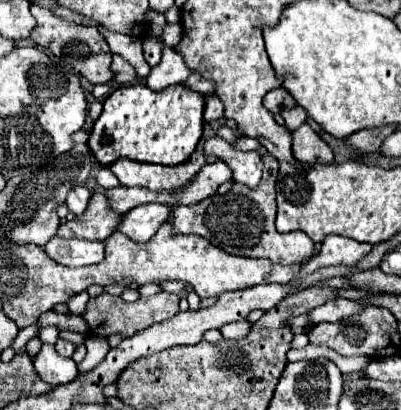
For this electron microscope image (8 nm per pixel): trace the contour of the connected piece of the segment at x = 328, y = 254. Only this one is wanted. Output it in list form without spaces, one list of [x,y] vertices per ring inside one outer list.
[[[332,233],[320,243],[318,259],[312,259],[310,263],[306,263],[304,269],[306,269],[306,273],[310,273],[310,271],[316,271],[318,267],[358,263],[358,259],[362,259],[362,255],[366,255],[366,251],[370,251],[370,243],[358,243],[350,237]]]

